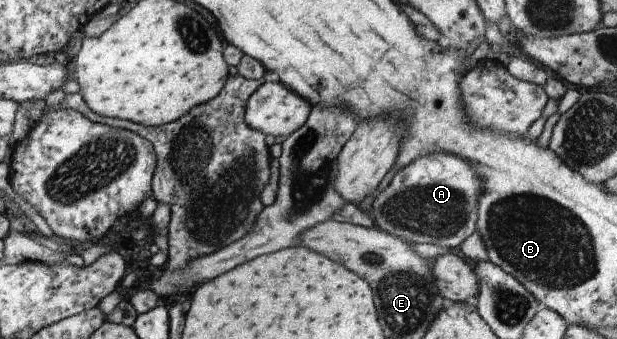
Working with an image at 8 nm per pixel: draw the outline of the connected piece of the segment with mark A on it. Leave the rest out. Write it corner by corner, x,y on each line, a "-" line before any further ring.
444,152
417,157
393,176
387,187
374,194
371,216
377,228
397,236
406,243
427,242
458,251
458,246
476,232
476,199
481,194
480,176
465,159

